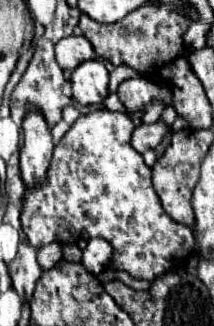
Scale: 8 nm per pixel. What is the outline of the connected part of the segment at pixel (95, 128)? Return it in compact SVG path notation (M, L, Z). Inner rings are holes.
M98 109L94 113L82 115L62 141L54 147L54 157L48 169L48 179L40 189L30 189L24 195L22 227L28 241L34 247L48 245L52 241L66 245L78 239L100 237L112 245L112 271L126 271L134 279L156 279L166 271L174 271L186 265L186 261L196 251L194 233L172 221L152 187L152 169L146 167L142 155L130 145L134 123L128 113L114 113L108 109Z

